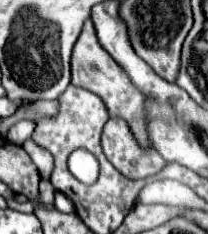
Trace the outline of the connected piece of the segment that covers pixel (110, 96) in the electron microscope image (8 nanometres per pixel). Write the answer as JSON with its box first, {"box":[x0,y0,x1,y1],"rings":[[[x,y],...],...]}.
{"box":[71,20,151,148],"rings":[[[91,20],[85,22],[81,38],[77,40],[77,46],[73,48],[73,56],[71,56],[71,84],[97,94],[105,102],[109,116],[111,118],[123,118],[129,124],[129,128],[131,128],[133,136],[137,138],[137,142],[141,146],[151,148],[151,138],[149,138],[149,132],[147,132],[149,118],[147,118],[147,108],[145,108],[145,100],[147,98],[131,82],[127,72],[101,48]]]}

